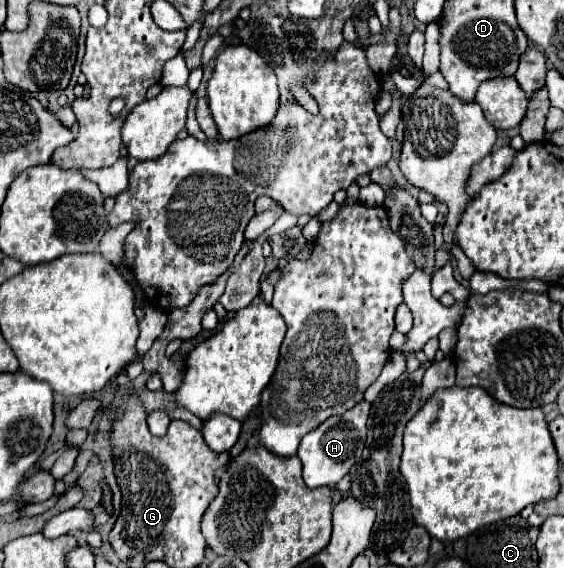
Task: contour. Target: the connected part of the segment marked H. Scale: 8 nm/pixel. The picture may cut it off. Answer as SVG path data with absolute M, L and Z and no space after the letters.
M363 400L355 408L351 408L349 412L325 420L319 428L309 432L301 440L301 448L299 448L297 456L303 462L303 480L309 488L319 488L319 486L331 486L333 488L333 486L337 486L337 482L361 458L361 452L365 446L365 436L367 436L367 428L365 428L367 416L369 416L369 402Z

